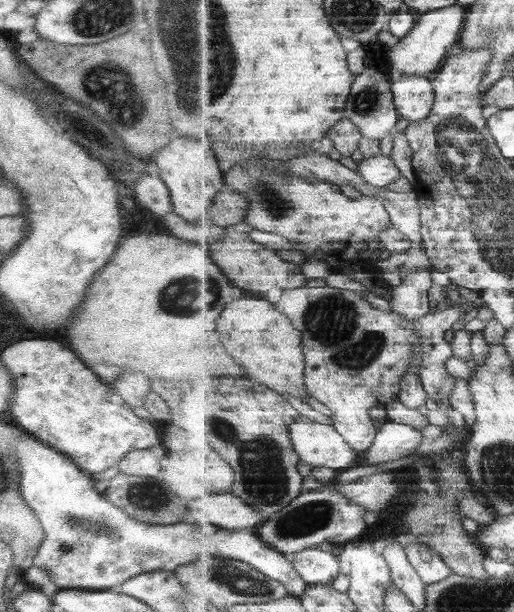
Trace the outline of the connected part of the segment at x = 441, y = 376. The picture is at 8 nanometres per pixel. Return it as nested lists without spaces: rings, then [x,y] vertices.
[[[300,287],[282,292],[280,302],[276,304],[293,322],[296,328],[303,332],[303,347],[307,364],[305,385],[311,396],[324,404],[332,412],[333,425],[357,451],[363,452],[374,442],[378,427],[367,422],[369,414],[375,409],[384,409],[393,400],[399,398],[401,382],[409,366],[413,362],[415,350],[423,350],[421,367],[417,370],[420,380],[429,394],[429,398],[445,403],[456,386],[457,378],[447,369],[447,360],[453,357],[454,349],[446,342],[446,332],[456,324],[464,312],[460,303],[444,304],[435,308],[430,314],[411,321],[394,310],[379,310],[364,300],[362,295],[352,290],[322,287]]]

